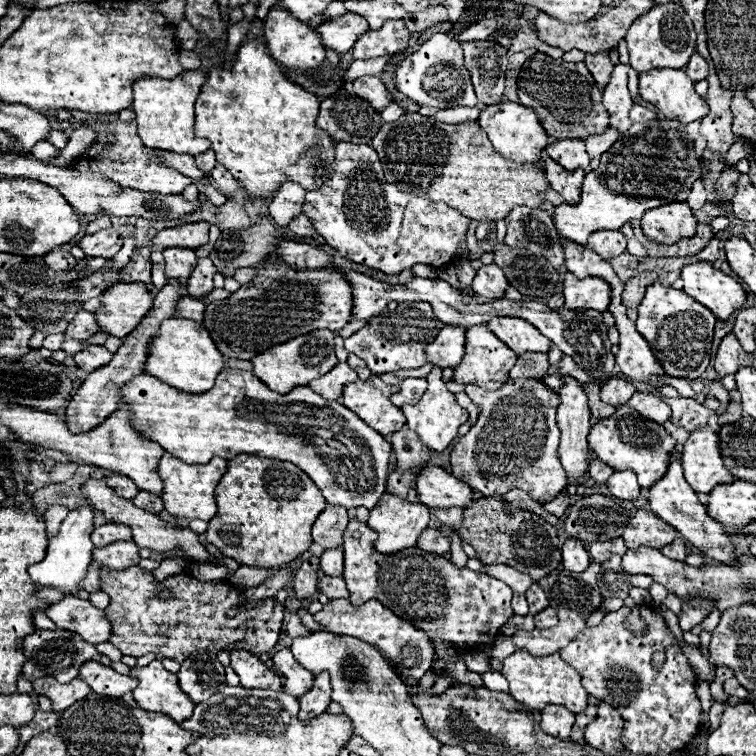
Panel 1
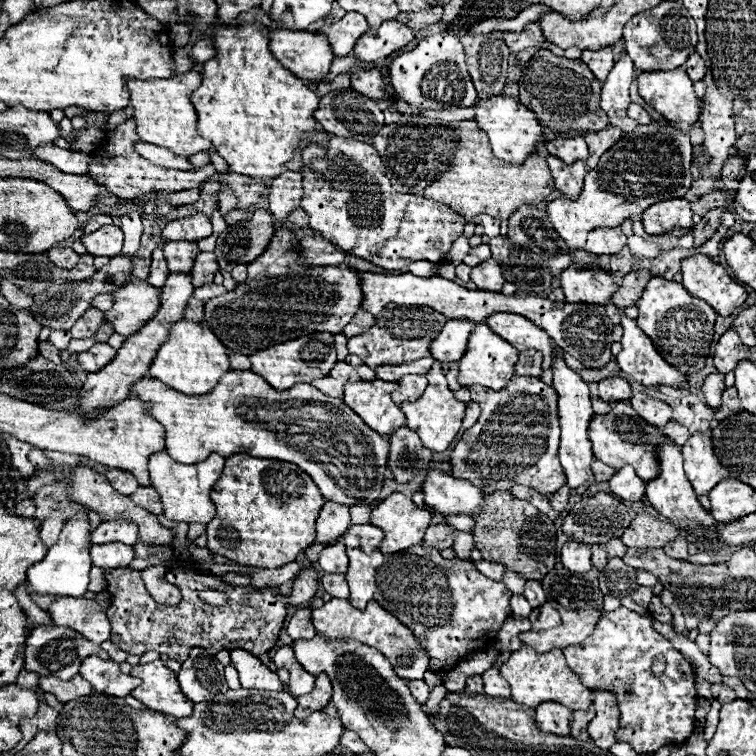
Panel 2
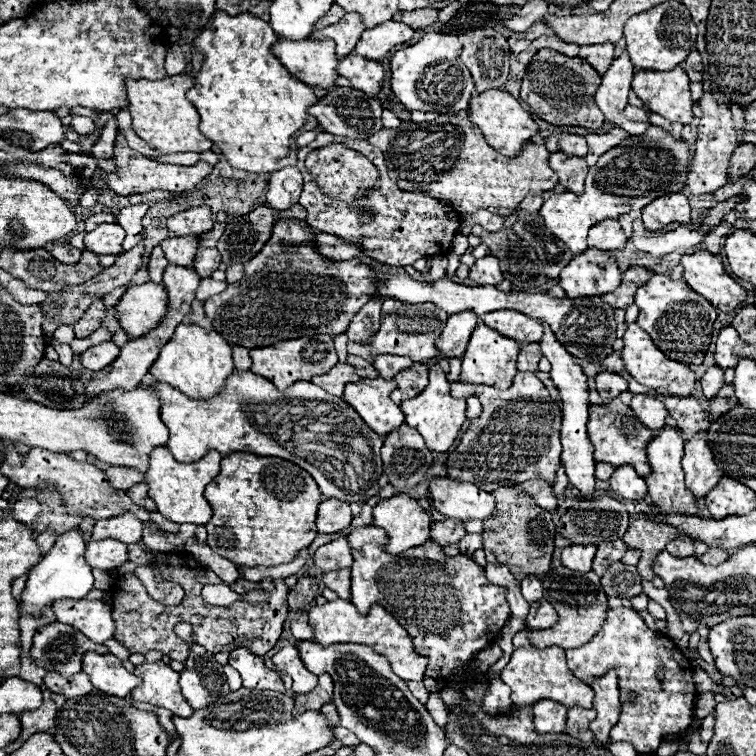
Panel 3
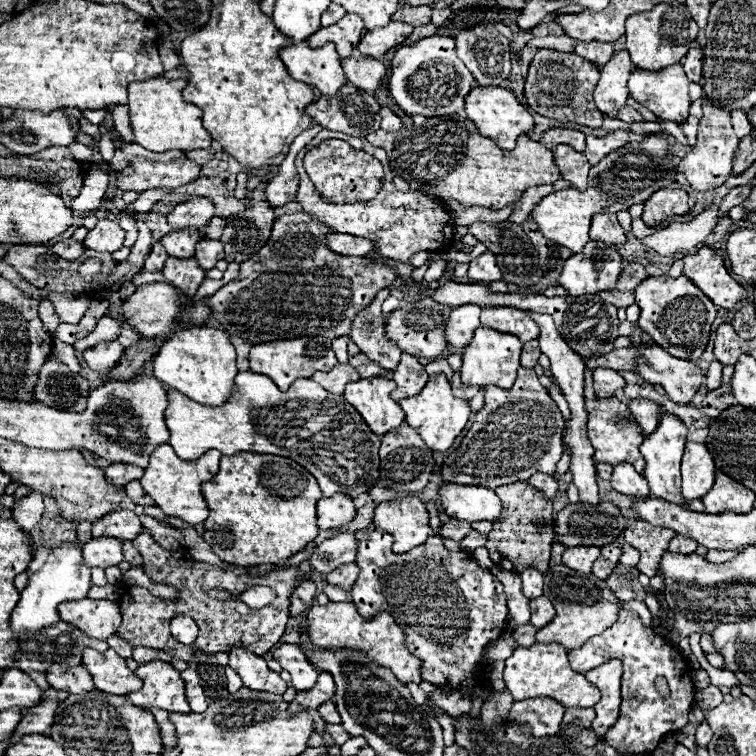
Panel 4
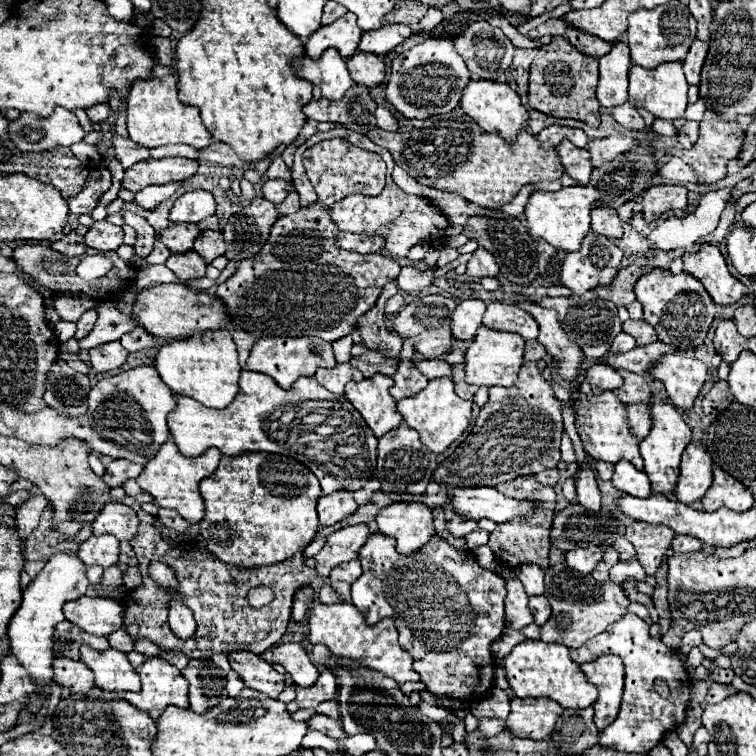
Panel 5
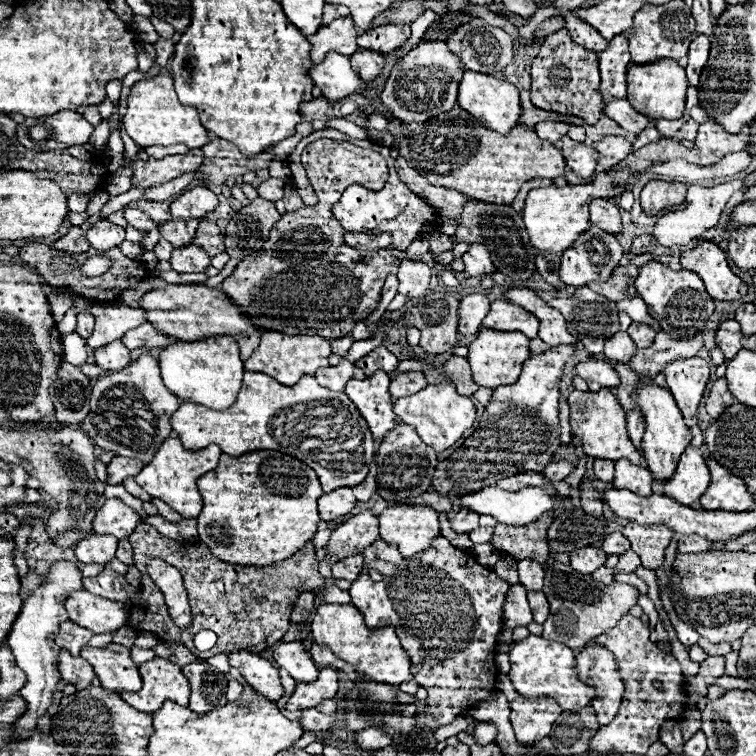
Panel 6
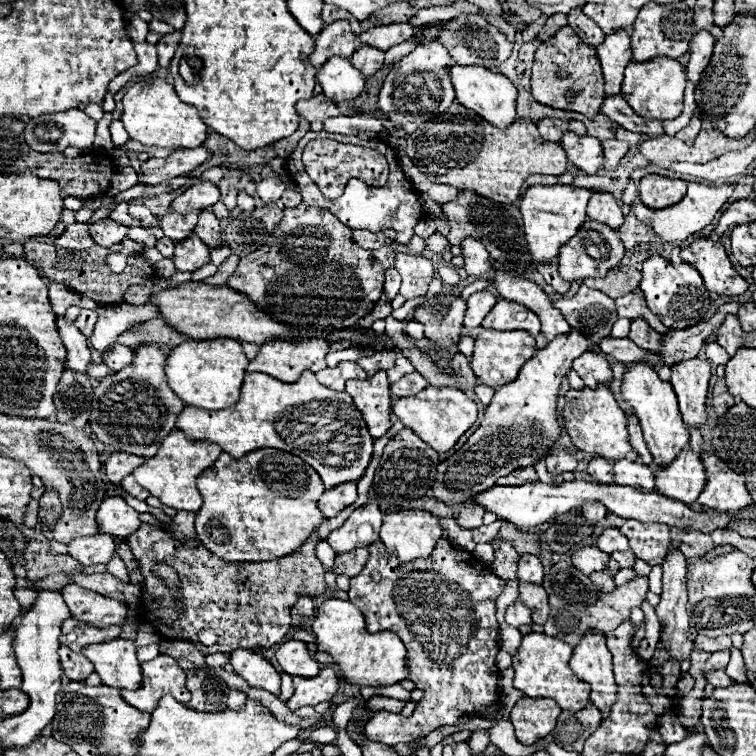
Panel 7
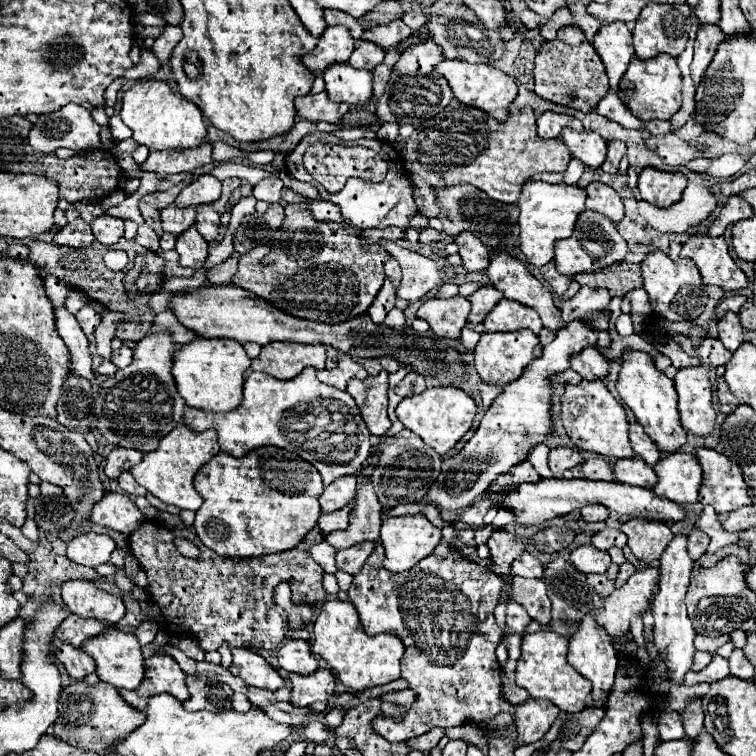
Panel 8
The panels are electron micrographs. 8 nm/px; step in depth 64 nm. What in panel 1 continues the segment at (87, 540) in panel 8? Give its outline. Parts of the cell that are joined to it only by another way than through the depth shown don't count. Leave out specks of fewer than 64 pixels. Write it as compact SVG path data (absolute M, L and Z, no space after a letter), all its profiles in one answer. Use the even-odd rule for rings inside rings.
M114 542L102 548L94 548L92 554L98 566L106 566L110 570L124 570L140 562L138 546L134 542Z

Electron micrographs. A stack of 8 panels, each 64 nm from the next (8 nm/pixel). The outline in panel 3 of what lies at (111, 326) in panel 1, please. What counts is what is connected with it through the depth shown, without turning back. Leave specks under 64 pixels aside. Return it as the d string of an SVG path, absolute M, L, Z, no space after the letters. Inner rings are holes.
M146 282L130 286L116 304L120 326L132 336L144 336L164 320L168 312L168 292L162 284Z

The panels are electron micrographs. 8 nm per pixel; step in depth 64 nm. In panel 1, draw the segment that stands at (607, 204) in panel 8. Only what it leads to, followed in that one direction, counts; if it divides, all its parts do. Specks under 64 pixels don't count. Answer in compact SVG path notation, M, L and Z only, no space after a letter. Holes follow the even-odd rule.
M620 230L618 232L594 232L588 236L588 246L602 258L610 260L610 258L620 256L626 250L626 238Z

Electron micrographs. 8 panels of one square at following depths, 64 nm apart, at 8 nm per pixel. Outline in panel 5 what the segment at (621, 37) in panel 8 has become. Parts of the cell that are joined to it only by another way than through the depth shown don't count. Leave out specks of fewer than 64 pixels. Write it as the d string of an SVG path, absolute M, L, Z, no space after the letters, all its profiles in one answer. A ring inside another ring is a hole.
M614 42L612 50L600 58L600 82L598 94L602 90L604 96L620 96L620 92L628 92L628 70L630 70L630 52L624 42Z

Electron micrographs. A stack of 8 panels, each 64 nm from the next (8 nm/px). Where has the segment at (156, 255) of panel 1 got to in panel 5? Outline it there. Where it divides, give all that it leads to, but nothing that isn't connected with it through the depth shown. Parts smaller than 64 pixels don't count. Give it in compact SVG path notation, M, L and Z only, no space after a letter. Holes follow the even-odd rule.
M158 240L156 244L154 244L154 250L150 252L150 256L148 256L148 262L150 264L164 264L164 260L170 256L172 252Z

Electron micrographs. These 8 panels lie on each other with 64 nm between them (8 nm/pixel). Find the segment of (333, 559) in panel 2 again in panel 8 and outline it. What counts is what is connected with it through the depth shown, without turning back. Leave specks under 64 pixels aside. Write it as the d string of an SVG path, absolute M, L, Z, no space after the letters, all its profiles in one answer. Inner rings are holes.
M364 464L362 470L356 474L356 496L354 496L354 508L350 512L350 528L344 532L330 532L324 536L324 540L334 546L336 550L348 548L352 544L358 544L362 540L378 540L380 536L380 514L382 506L378 504L378 498L372 488L372 480L364 476L364 470L368 464Z

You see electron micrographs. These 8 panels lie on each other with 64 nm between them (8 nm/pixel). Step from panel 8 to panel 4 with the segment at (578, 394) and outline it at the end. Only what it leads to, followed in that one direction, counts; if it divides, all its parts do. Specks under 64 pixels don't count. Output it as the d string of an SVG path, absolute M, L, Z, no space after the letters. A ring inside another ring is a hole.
M616 396L586 400L584 406L588 412L588 438L594 446L594 462L606 462L612 466L620 462L630 462L638 472L644 472L644 458L638 450L638 446L644 440L644 434L634 422L628 406L620 402Z

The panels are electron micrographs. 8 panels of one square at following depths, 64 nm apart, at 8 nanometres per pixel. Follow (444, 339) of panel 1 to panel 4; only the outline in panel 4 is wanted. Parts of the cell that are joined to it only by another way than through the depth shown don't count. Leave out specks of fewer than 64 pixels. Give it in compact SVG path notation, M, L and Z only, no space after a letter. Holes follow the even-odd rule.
M462 304L452 310L448 324L446 324L446 342L454 348L468 346L474 330L480 328L480 312L478 304Z

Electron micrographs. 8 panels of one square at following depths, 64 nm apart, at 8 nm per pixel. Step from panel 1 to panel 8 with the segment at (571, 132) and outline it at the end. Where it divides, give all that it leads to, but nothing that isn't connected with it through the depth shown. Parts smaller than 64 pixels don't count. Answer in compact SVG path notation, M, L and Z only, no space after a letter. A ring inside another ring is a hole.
M564 26L556 40L540 46L534 62L534 92L540 98L582 112L592 112L594 104L608 92L608 88L604 64L578 26Z

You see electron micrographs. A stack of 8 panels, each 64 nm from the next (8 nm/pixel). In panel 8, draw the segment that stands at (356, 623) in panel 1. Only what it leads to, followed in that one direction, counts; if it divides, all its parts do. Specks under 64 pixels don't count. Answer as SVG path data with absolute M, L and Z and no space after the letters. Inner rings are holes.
M328 600L318 610L320 612L314 620L312 652L328 664L328 668L344 686L362 692L366 688L382 686L400 678L400 658L404 654L404 646L398 636L364 634L358 612L348 600Z

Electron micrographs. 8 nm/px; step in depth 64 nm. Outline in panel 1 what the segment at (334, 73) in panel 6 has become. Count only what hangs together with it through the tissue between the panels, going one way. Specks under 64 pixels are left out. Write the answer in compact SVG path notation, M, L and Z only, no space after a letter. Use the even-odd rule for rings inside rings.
M274 4L266 16L264 38L266 38L266 44L270 48L270 54L282 66L286 66L290 70L300 70L300 72L318 70L326 62L326 48L324 48L324 44L320 44L322 40L320 40L318 32L310 30L308 24L302 24L300 20L290 16L290 12L286 12L282 6L278 8L278 4Z

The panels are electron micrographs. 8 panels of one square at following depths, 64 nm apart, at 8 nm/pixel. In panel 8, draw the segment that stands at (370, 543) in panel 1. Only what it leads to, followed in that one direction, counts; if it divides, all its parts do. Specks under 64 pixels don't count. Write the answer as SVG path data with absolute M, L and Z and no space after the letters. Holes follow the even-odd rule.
M440 542L438 548L420 560L414 568L406 572L392 574L384 570L384 548L378 544L362 570L354 576L352 586L348 590L350 602L356 606L360 614L360 624L368 636L372 634L394 634L400 636L404 644L404 660L402 676L408 682L408 688L416 692L416 700L412 702L410 710L404 714L402 722L392 724L386 716L378 716L374 720L374 730L390 742L402 742L426 734L430 728L440 726L460 726L466 720L484 726L490 732L498 732L502 728L488 726L488 722L502 714L510 712L516 714L516 706L502 698L502 680L500 680L500 664L496 660L496 646L504 638L504 632L498 628L494 620L494 608L498 606L498 596L502 590L504 580L498 574L486 572L482 566L474 564L468 558L462 558L456 550L452 550L446 542Z

